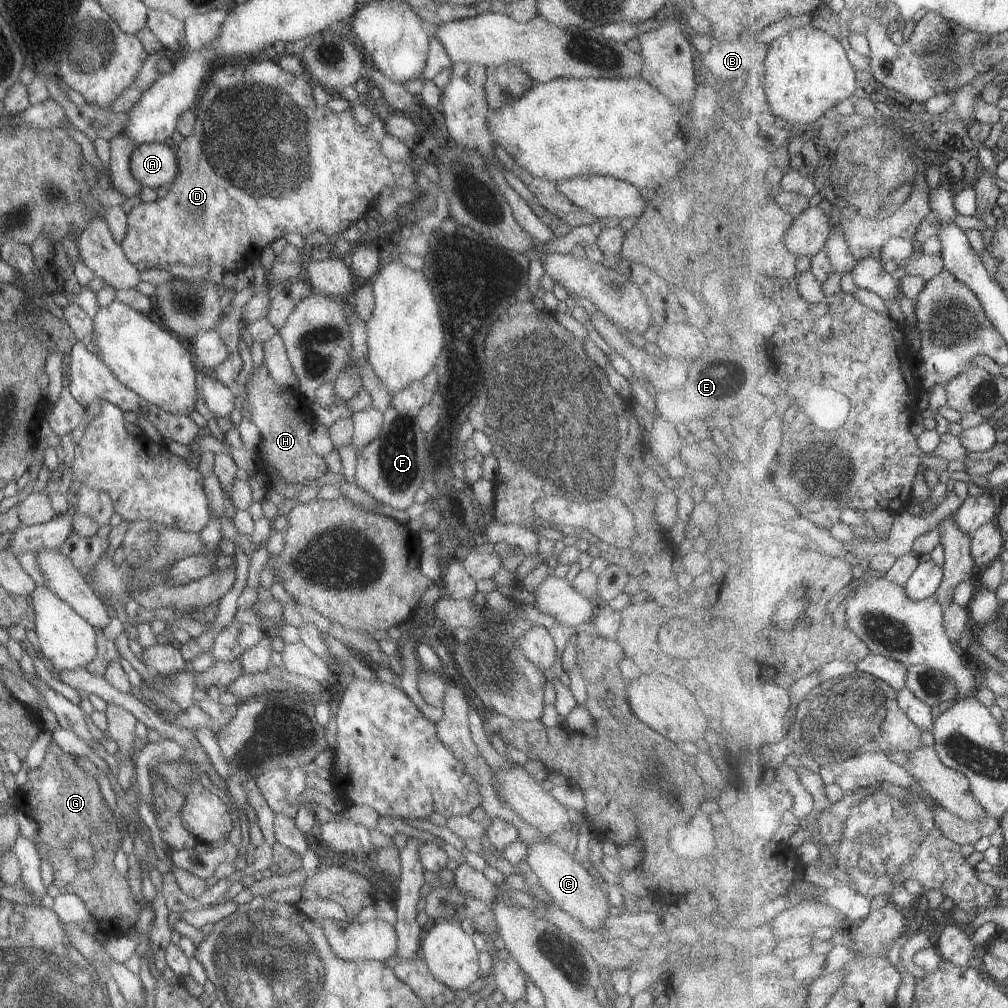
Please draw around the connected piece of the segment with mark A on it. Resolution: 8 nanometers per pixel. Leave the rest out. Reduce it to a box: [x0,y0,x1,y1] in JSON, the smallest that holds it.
[128,143,177,186]

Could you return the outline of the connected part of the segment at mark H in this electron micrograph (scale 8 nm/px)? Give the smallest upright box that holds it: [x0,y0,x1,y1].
[240,364,326,484]

